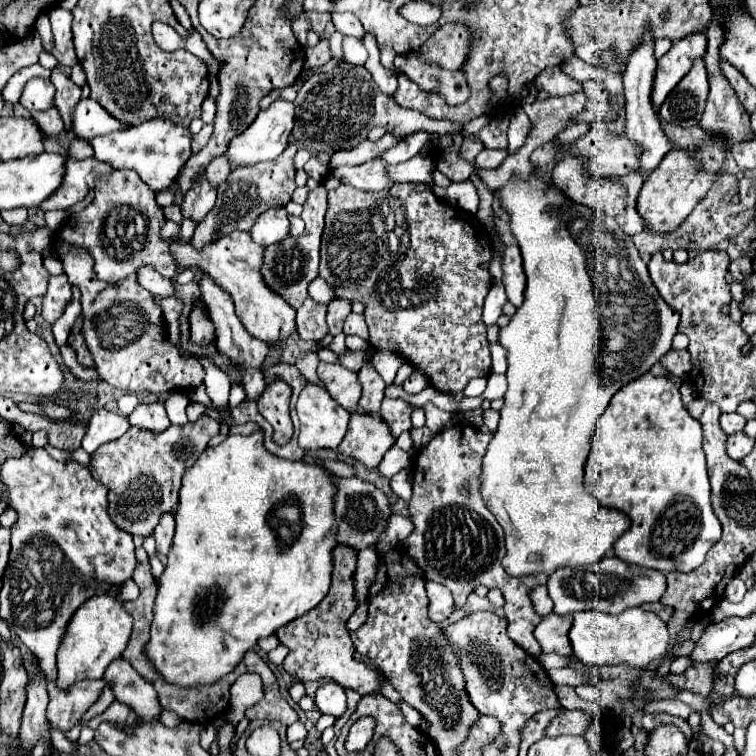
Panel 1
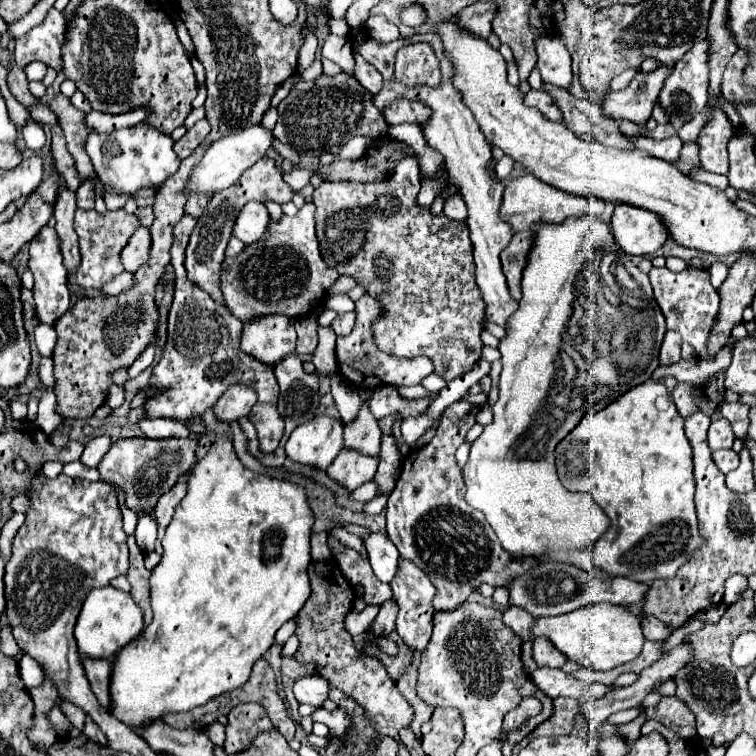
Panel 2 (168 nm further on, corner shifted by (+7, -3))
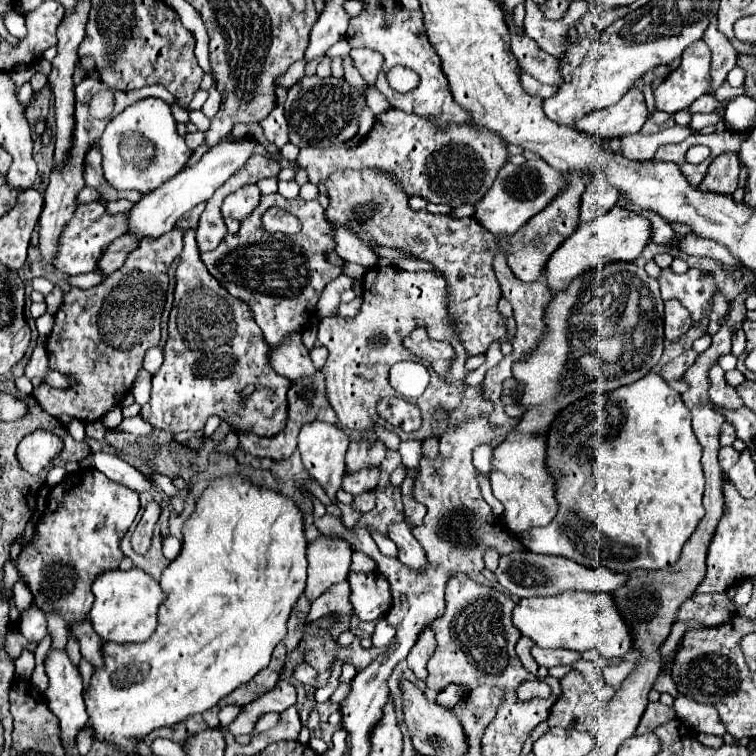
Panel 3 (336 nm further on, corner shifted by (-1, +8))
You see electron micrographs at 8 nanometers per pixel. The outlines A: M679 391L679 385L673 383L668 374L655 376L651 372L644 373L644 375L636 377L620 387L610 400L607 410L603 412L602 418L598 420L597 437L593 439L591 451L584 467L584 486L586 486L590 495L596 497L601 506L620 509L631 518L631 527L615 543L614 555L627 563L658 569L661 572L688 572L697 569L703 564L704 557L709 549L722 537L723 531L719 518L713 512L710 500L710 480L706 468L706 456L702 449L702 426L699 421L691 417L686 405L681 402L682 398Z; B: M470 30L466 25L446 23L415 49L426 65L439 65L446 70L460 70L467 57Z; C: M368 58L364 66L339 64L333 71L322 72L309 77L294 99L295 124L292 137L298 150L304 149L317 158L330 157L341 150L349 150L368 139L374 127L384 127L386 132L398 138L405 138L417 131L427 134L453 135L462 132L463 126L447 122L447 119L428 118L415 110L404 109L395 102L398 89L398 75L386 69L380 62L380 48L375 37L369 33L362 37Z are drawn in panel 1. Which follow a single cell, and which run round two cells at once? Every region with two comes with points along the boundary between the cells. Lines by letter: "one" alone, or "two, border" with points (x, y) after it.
A: one
B: one
C: two, border (364, 65), (370, 72), (375, 85), (381, 91), (393, 97)

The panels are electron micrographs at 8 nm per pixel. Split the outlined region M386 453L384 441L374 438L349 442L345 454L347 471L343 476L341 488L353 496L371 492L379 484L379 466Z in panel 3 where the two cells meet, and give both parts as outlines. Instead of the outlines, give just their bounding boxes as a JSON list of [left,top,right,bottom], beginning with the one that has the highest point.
[[345,438,387,472],[341,467,380,496]]

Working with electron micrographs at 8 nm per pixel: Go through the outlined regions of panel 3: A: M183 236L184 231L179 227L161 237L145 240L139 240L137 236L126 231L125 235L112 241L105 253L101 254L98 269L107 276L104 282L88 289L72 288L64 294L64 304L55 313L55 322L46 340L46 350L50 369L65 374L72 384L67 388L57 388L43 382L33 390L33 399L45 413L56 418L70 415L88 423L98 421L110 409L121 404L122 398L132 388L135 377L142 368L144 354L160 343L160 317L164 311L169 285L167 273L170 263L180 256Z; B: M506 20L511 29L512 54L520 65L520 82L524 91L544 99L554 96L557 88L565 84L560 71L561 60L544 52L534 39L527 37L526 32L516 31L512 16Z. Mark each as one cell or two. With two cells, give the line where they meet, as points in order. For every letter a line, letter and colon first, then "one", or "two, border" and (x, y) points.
A: two, border (140, 240), (137, 247), (127, 255), (123, 263), (107, 276)
B: two, border (521, 72), (527, 72), (545, 83), (552, 84), (556, 88)

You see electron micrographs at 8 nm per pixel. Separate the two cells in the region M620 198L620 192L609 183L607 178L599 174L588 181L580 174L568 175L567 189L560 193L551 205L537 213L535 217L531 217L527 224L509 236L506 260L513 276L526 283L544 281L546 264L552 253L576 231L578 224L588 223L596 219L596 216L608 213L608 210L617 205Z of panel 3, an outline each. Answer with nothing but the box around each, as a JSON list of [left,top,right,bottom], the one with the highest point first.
[[507,174,587,283],[579,174,620,224]]

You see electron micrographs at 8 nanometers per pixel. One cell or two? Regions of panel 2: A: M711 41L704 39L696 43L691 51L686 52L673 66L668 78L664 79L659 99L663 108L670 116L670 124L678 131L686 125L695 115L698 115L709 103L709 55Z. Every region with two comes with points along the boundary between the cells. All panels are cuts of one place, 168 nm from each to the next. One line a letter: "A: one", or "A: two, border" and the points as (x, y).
A: one

